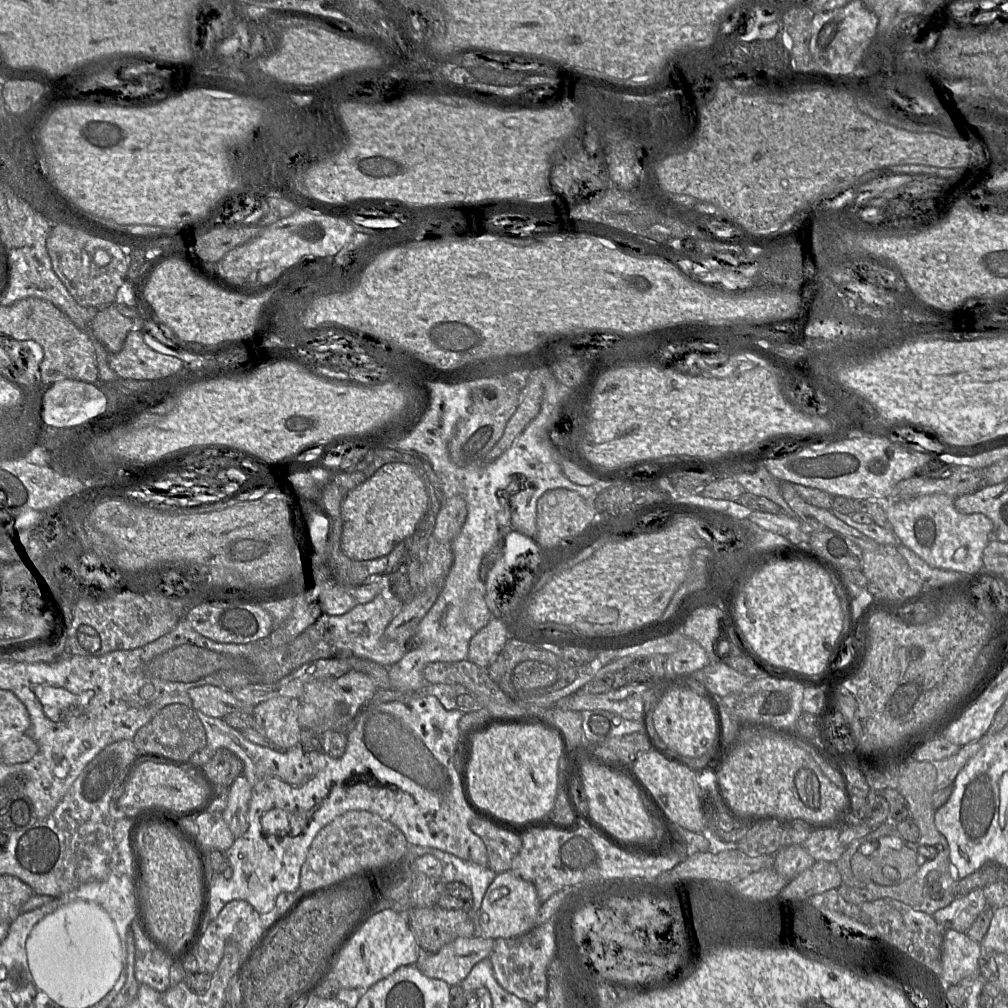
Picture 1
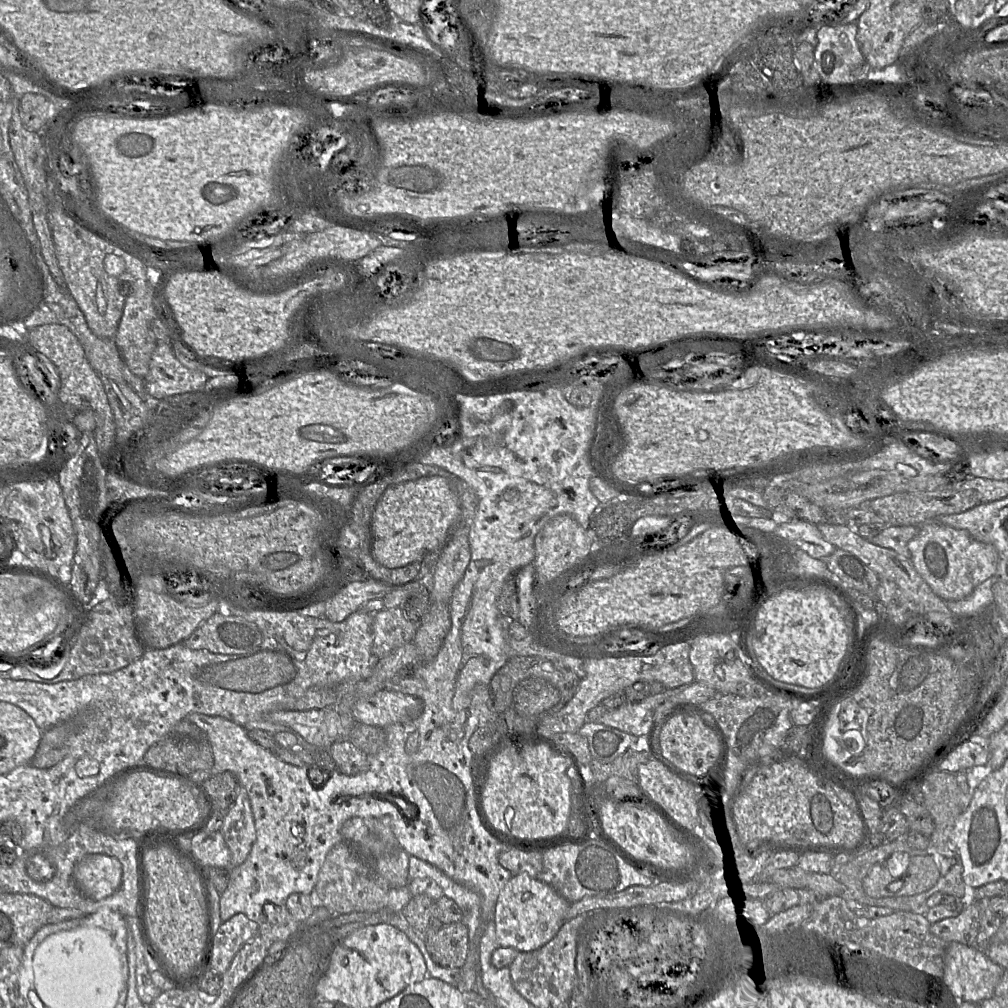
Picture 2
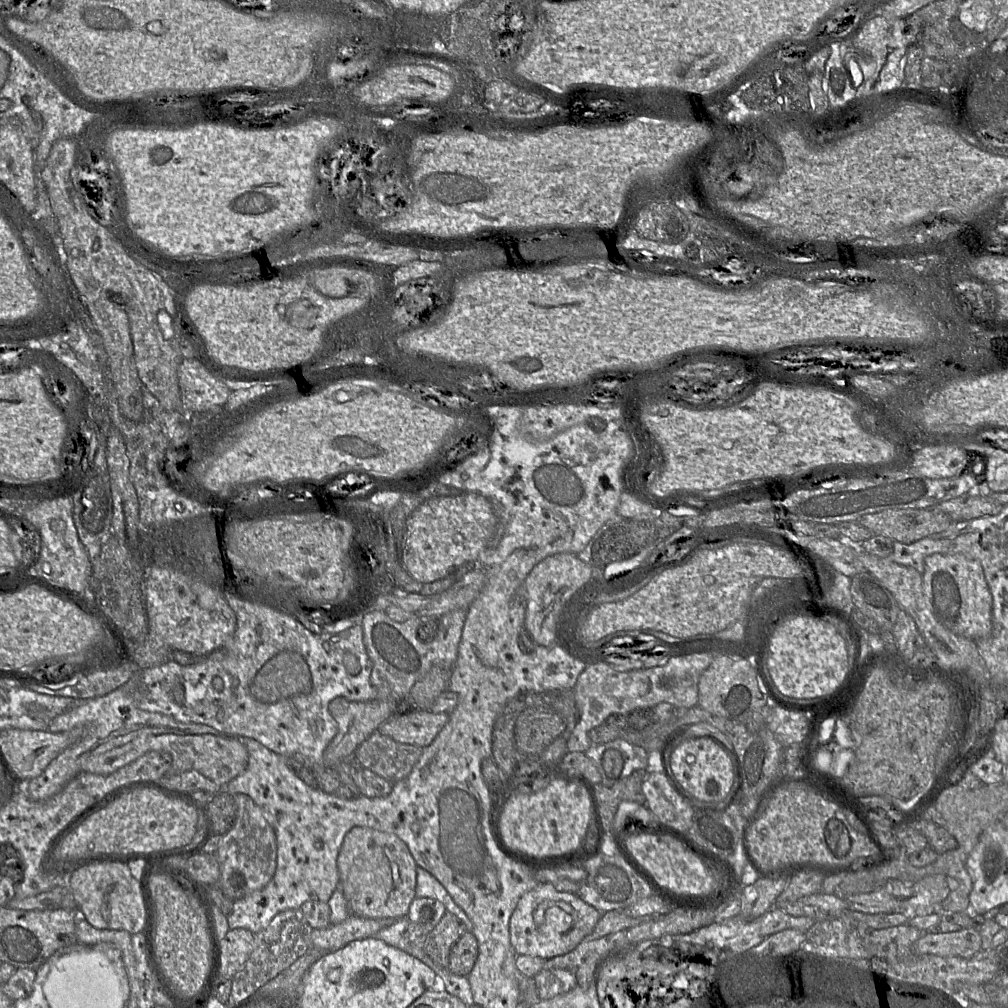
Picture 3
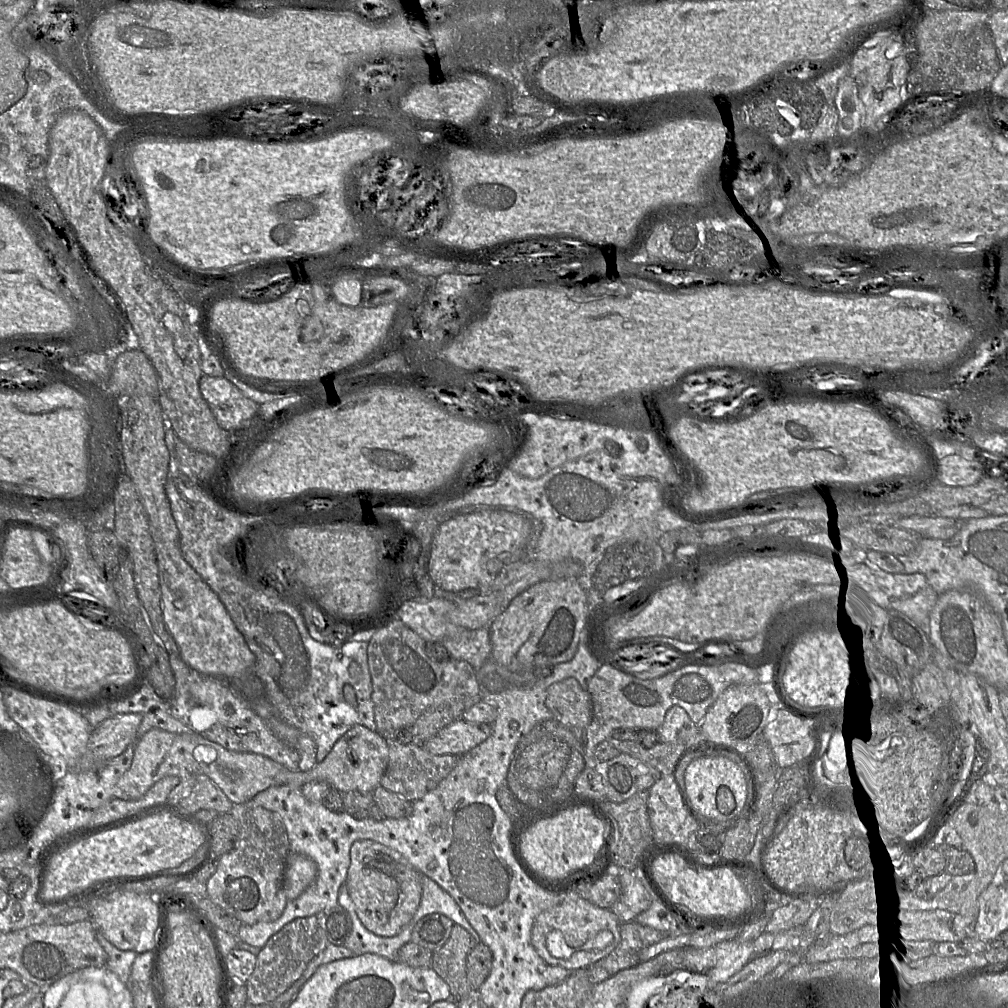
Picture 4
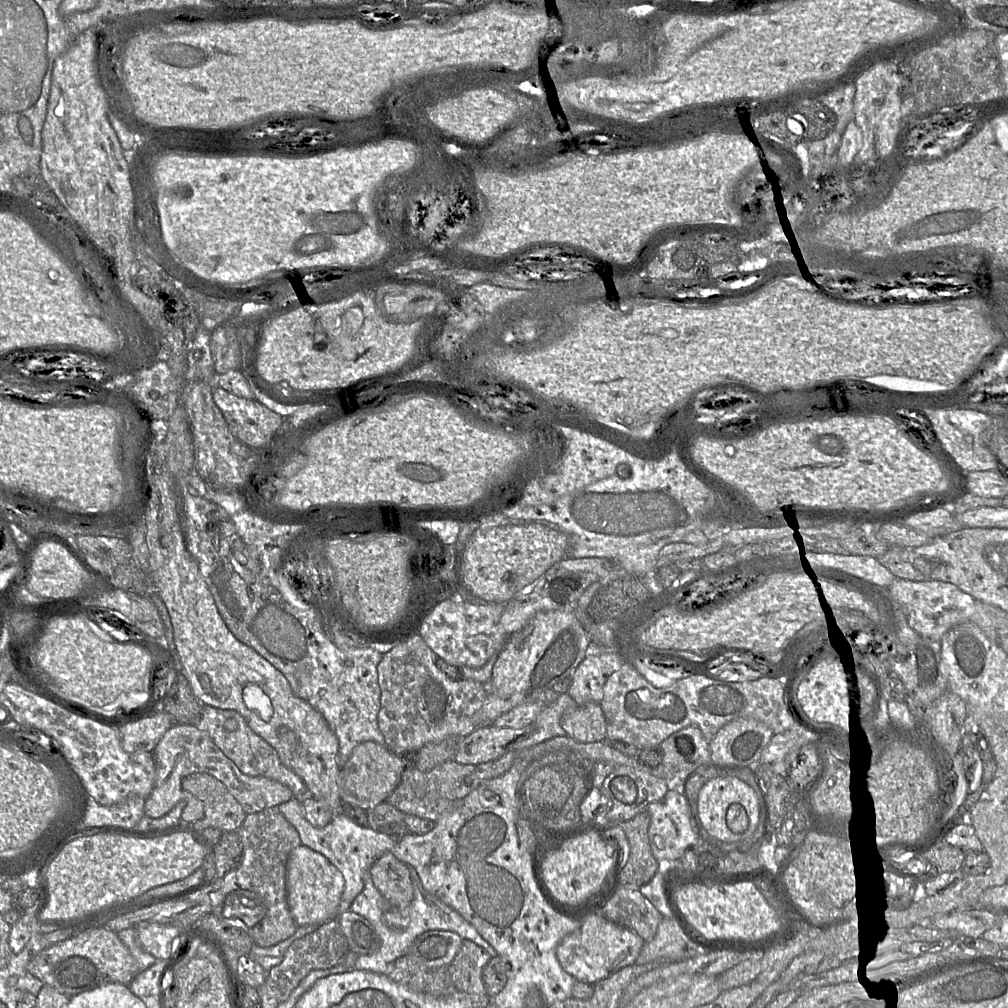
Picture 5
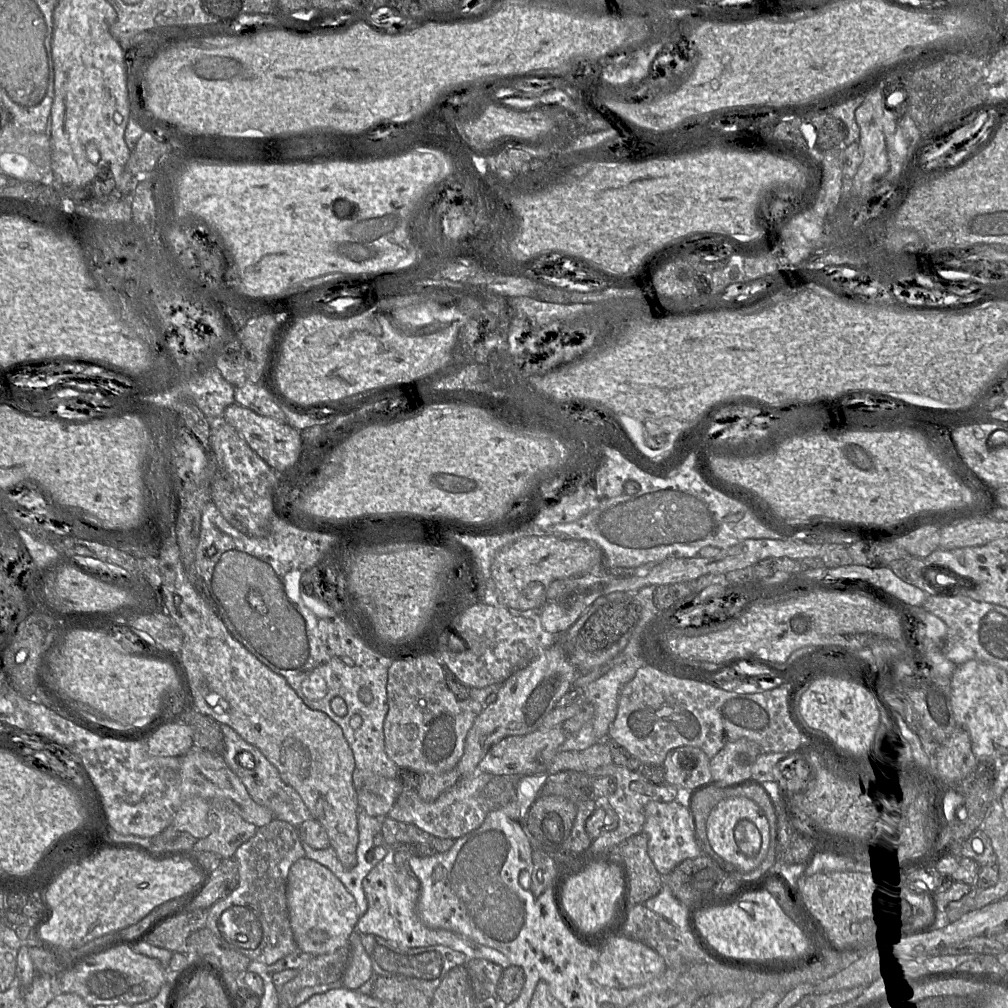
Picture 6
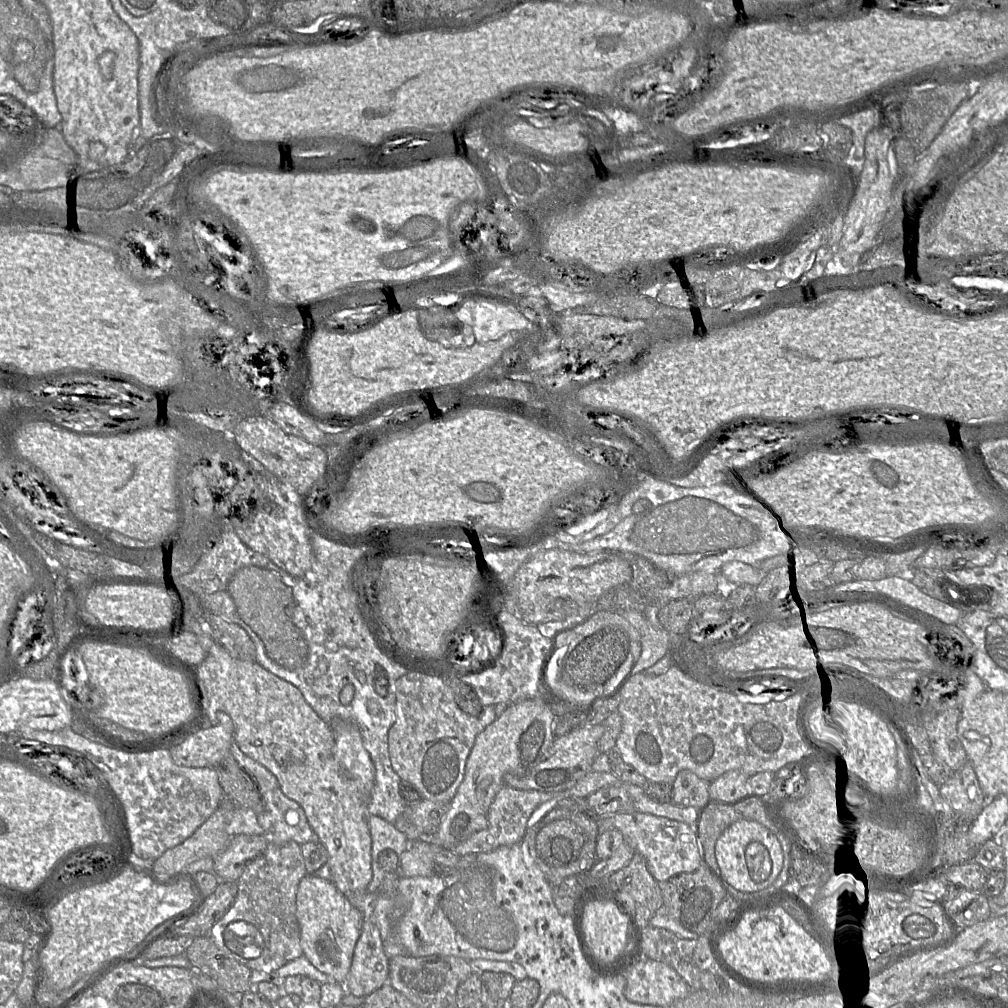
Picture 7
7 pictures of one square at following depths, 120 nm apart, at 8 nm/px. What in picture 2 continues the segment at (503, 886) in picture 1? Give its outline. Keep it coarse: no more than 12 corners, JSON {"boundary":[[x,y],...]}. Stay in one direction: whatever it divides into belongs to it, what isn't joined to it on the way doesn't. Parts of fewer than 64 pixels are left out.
{"boundary":[[513,875],[493,922],[498,944],[541,948],[570,903],[537,877]]}

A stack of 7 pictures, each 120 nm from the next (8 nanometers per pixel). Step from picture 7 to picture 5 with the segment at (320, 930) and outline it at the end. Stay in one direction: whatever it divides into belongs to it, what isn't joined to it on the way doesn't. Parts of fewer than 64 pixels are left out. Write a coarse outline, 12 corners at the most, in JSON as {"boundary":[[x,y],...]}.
{"boundary":[[303,845],[286,864],[286,895],[299,927],[339,912],[345,882]]}

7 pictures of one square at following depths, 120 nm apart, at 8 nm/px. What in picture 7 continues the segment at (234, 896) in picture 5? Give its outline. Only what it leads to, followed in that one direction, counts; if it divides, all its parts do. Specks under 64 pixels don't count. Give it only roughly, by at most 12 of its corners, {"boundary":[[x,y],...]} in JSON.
{"boundary":[[268,844],[211,928],[215,945],[272,973],[303,956],[300,844]]}

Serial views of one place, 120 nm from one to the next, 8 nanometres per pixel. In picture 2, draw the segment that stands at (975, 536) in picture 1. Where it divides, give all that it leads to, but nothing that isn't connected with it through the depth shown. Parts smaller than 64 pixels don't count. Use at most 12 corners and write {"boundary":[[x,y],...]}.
{"boundary":[[927,522],[910,561],[944,601],[996,574],[996,548]]}

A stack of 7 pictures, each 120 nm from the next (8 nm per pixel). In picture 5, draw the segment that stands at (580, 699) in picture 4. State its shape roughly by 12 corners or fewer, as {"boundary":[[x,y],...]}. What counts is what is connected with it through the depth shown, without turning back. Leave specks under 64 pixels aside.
{"boundary":[[599,703],[562,718],[565,735],[583,743],[605,742]]}

